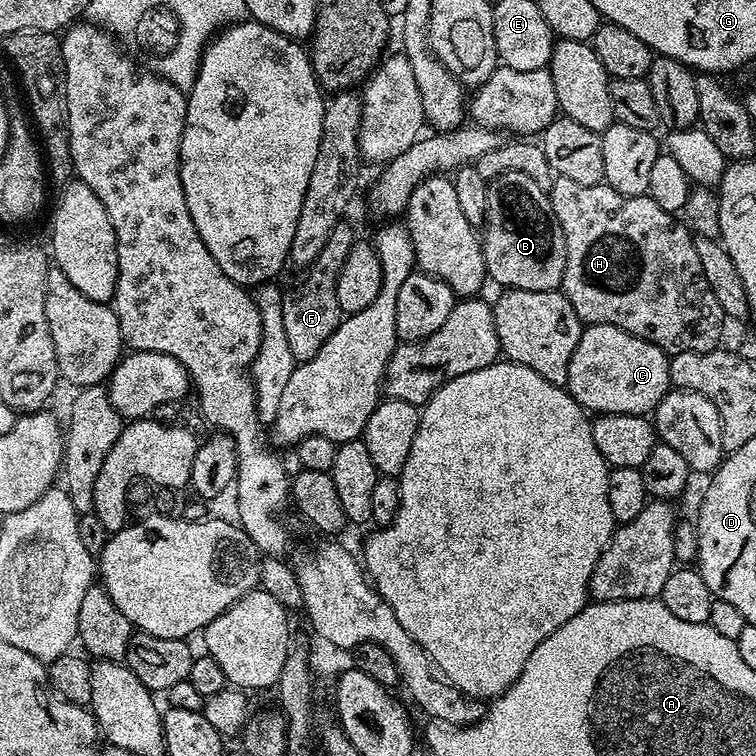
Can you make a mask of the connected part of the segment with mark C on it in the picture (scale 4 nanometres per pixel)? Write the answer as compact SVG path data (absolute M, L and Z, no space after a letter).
M589 324L581 331L580 341L570 358L568 393L592 414L655 413L658 402L670 391L668 353L632 336L618 326Z

